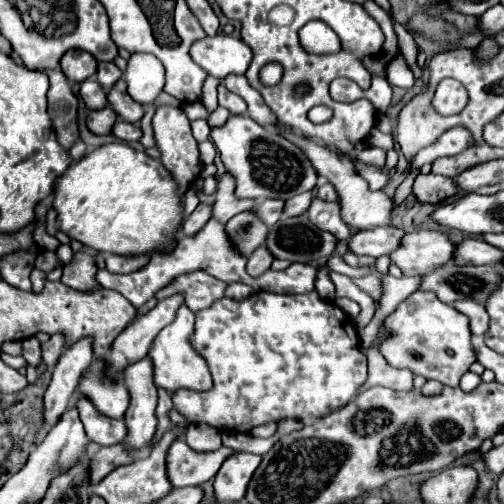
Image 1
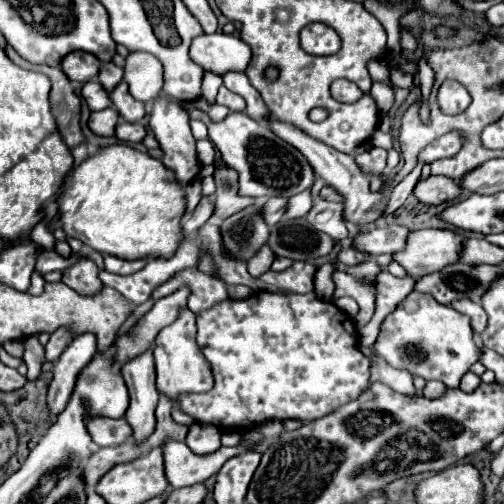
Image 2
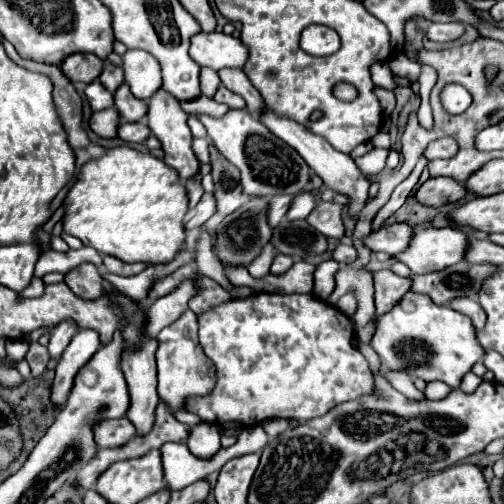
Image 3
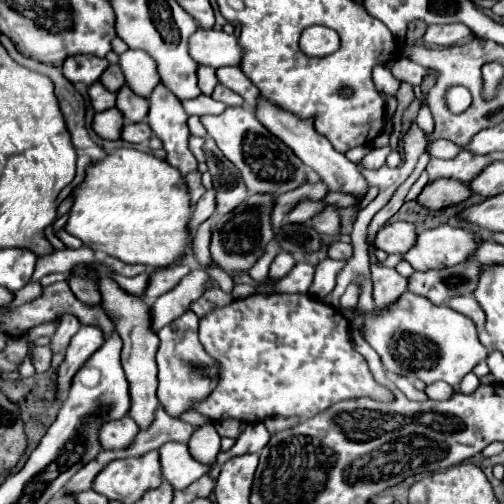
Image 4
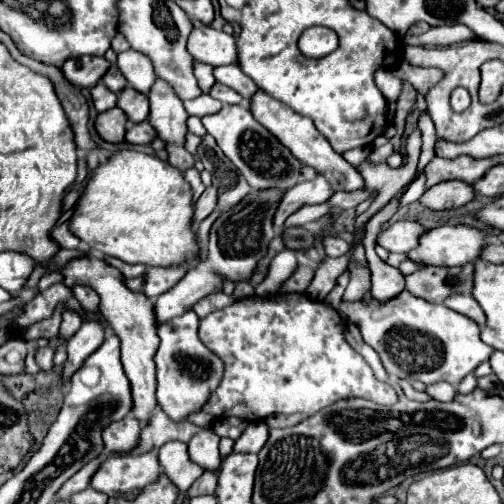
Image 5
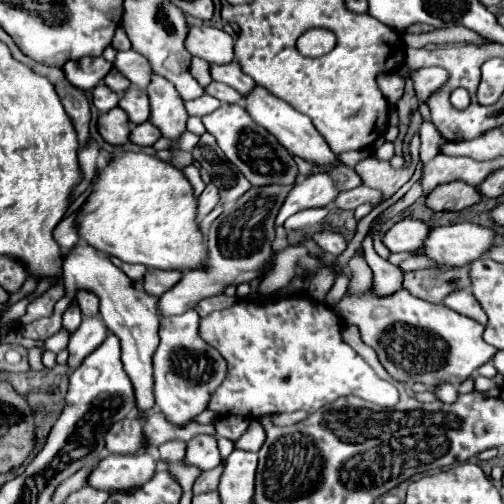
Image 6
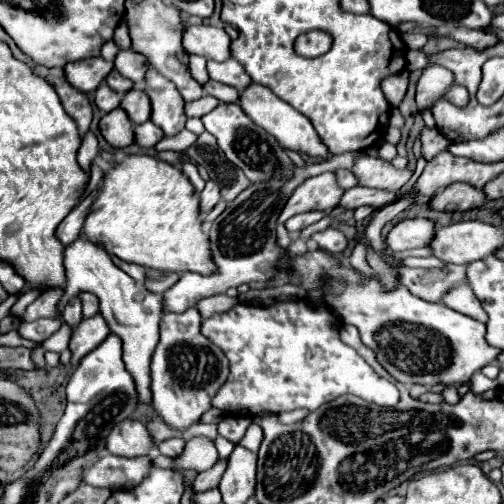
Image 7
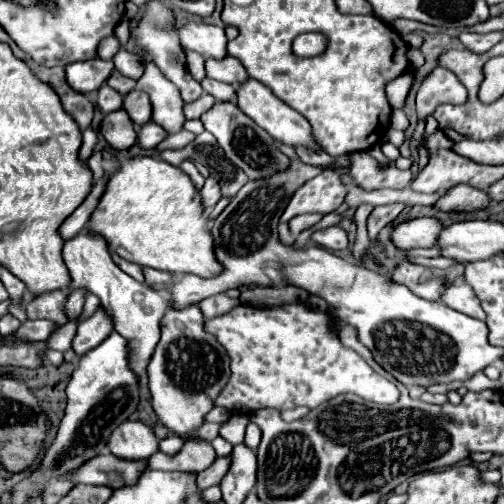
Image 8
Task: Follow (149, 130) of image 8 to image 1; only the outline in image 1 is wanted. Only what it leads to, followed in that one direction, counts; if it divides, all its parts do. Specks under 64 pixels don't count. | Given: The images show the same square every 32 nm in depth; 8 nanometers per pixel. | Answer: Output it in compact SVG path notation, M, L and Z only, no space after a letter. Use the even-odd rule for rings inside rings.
M118 120L114 124L114 130L112 134L124 142L136 142L142 138L142 128L136 126L136 124L130 124L130 122L124 122L124 120Z

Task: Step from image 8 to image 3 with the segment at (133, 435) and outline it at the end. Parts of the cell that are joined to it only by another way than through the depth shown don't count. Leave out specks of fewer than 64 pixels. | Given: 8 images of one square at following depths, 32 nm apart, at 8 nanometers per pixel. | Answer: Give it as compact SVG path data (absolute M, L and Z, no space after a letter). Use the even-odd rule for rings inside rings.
M128 418L106 420L106 422L96 424L96 428L94 428L94 438L100 448L124 446L134 434L136 434L136 428Z

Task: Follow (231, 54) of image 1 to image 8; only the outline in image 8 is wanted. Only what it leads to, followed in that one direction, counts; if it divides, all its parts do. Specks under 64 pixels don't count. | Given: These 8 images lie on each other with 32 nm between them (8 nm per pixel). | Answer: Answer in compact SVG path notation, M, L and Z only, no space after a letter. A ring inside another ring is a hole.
M188 22L178 28L180 44L188 50L202 54L204 58L224 58L226 34L224 28L204 22Z

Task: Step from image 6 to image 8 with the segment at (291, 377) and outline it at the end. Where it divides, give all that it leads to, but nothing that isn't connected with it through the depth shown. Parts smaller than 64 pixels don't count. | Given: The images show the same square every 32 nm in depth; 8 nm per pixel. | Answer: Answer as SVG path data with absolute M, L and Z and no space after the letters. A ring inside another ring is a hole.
M302 302L276 306L276 308L258 308L258 306L234 306L228 314L212 318L206 322L206 330L212 332L218 342L228 350L232 360L232 378L216 398L218 406L224 406L234 412L254 412L258 408L296 408L308 406L316 408L318 404L338 396L338 394L358 394L364 400L378 404L394 404L398 400L398 388L376 374L354 350L344 348L338 340L338 334L330 328L330 314L316 312Z

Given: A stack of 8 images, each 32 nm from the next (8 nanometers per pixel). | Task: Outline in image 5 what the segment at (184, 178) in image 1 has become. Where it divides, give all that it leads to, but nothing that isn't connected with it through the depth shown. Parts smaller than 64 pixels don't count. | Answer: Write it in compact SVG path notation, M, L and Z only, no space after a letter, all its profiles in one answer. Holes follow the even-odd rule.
M156 78L154 86L148 92L150 98L150 116L148 122L156 128L158 136L166 140L168 162L180 172L186 172L194 166L194 156L184 148L184 136L188 132L186 120L188 112L182 106L182 100L176 96L172 86L162 78Z

